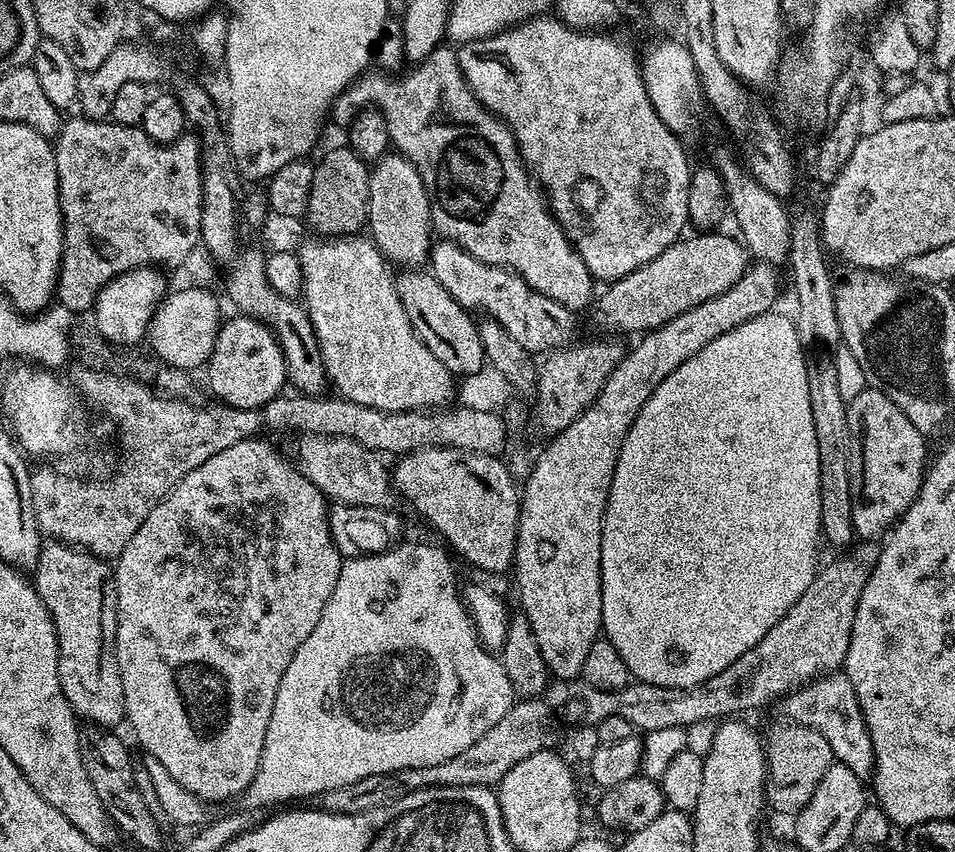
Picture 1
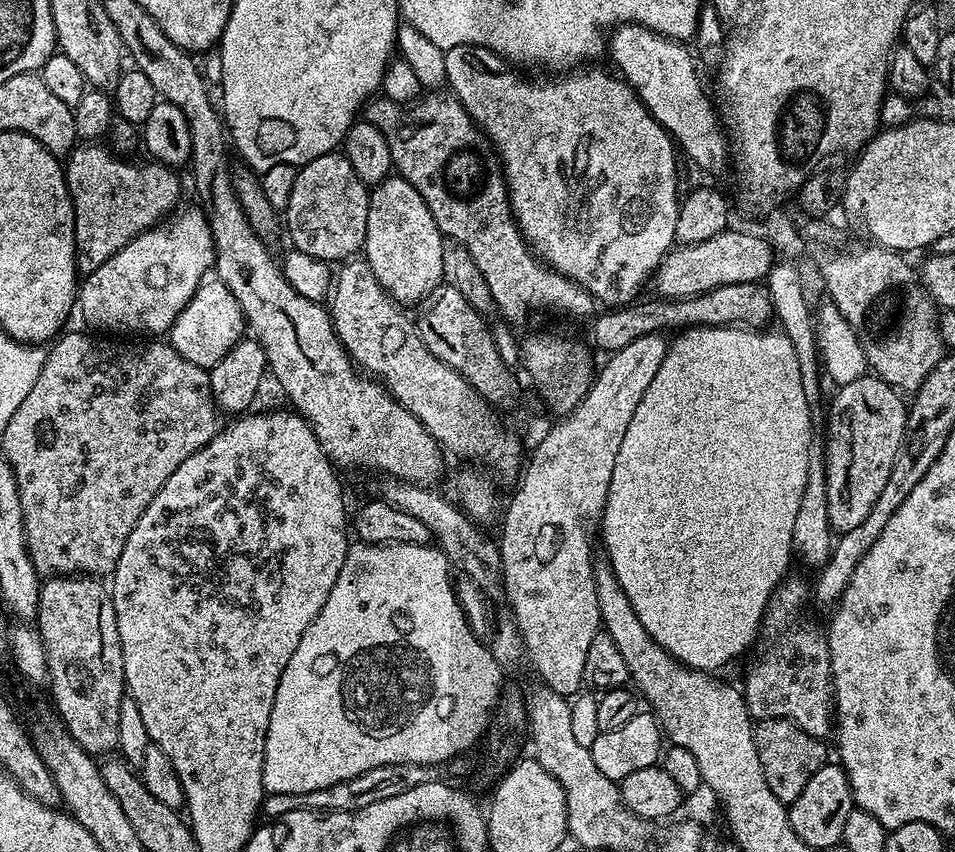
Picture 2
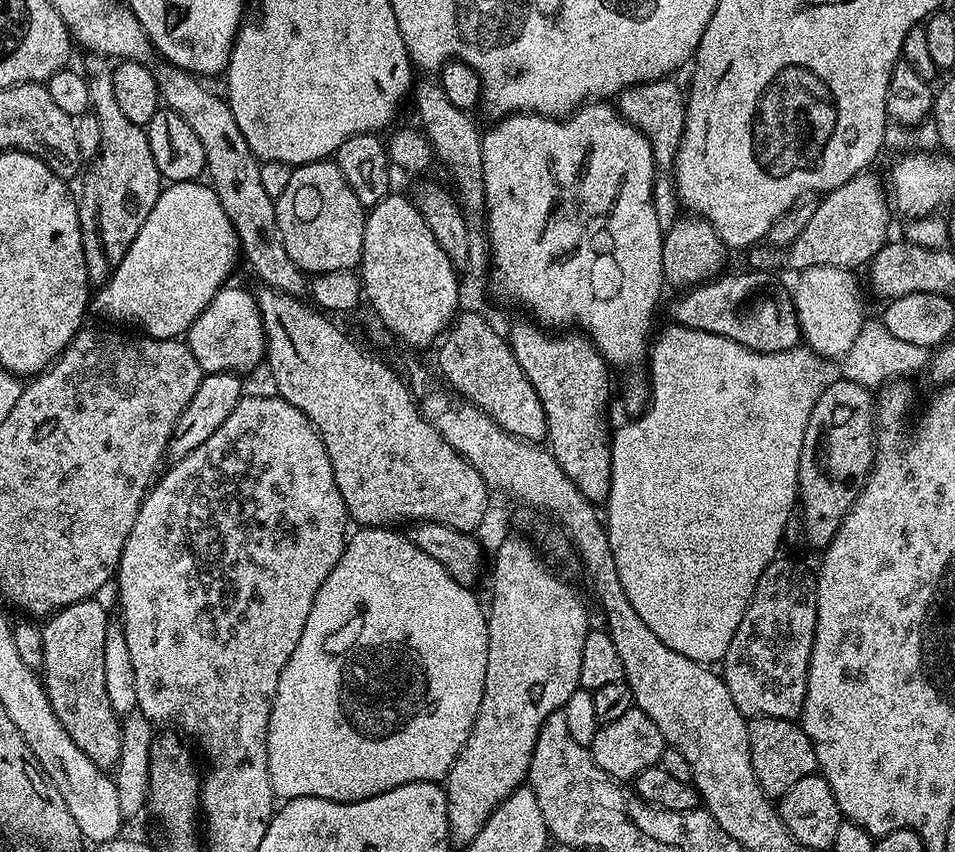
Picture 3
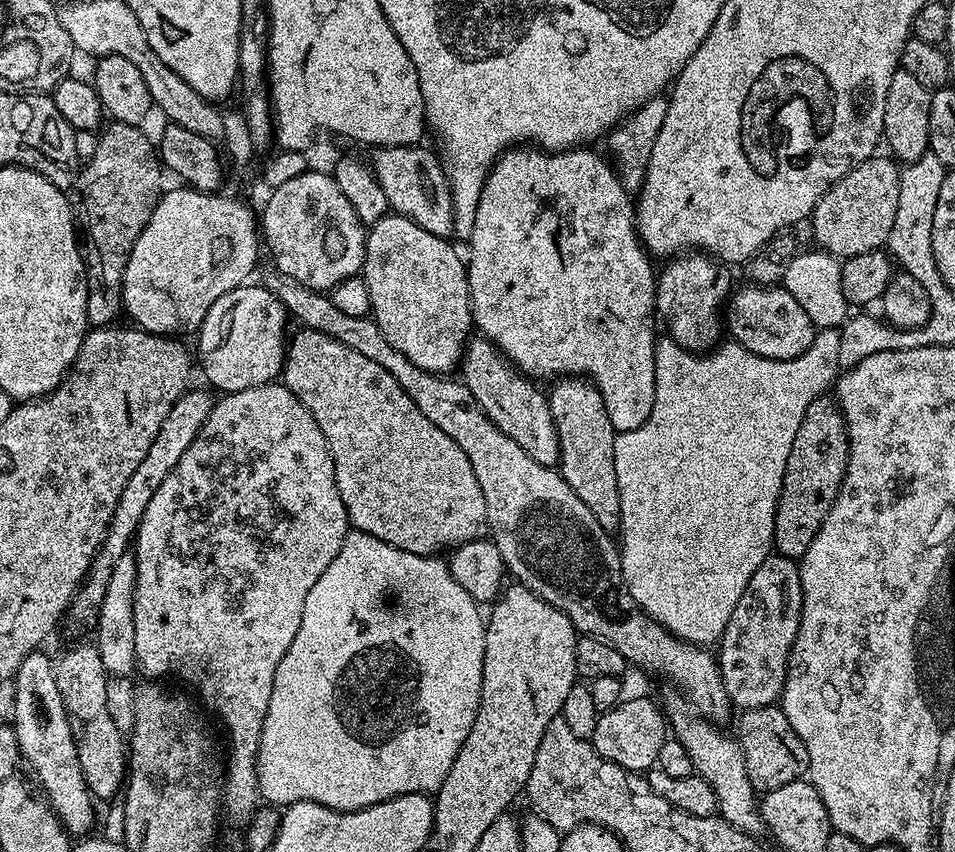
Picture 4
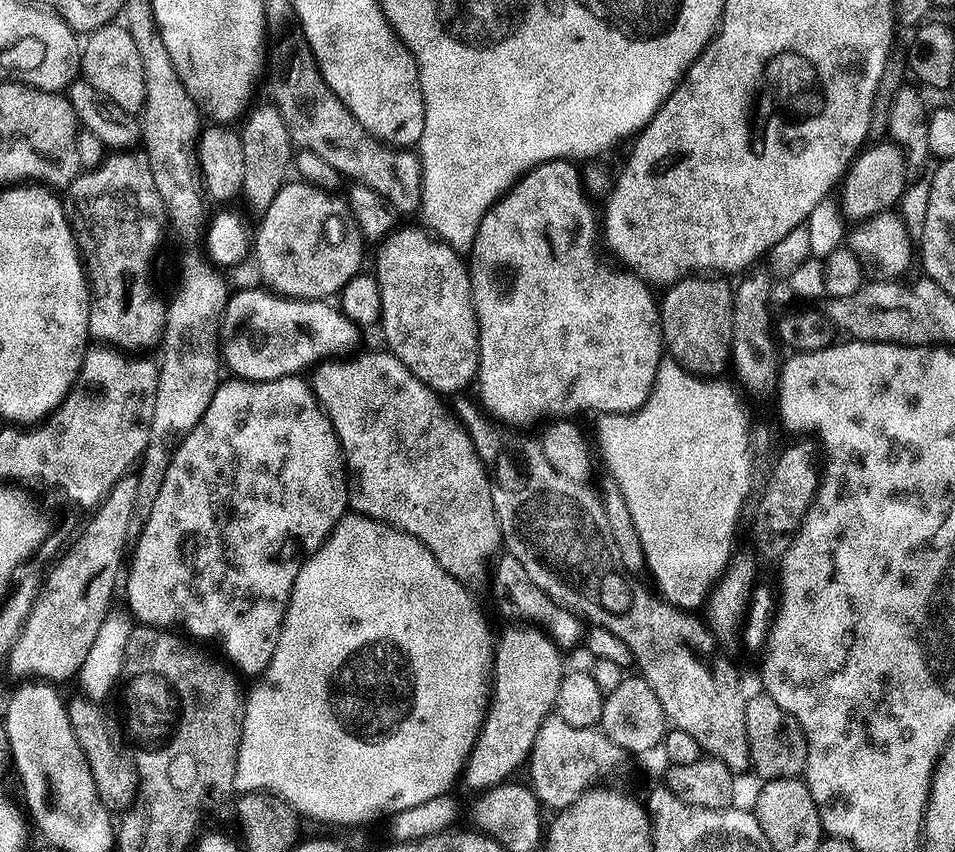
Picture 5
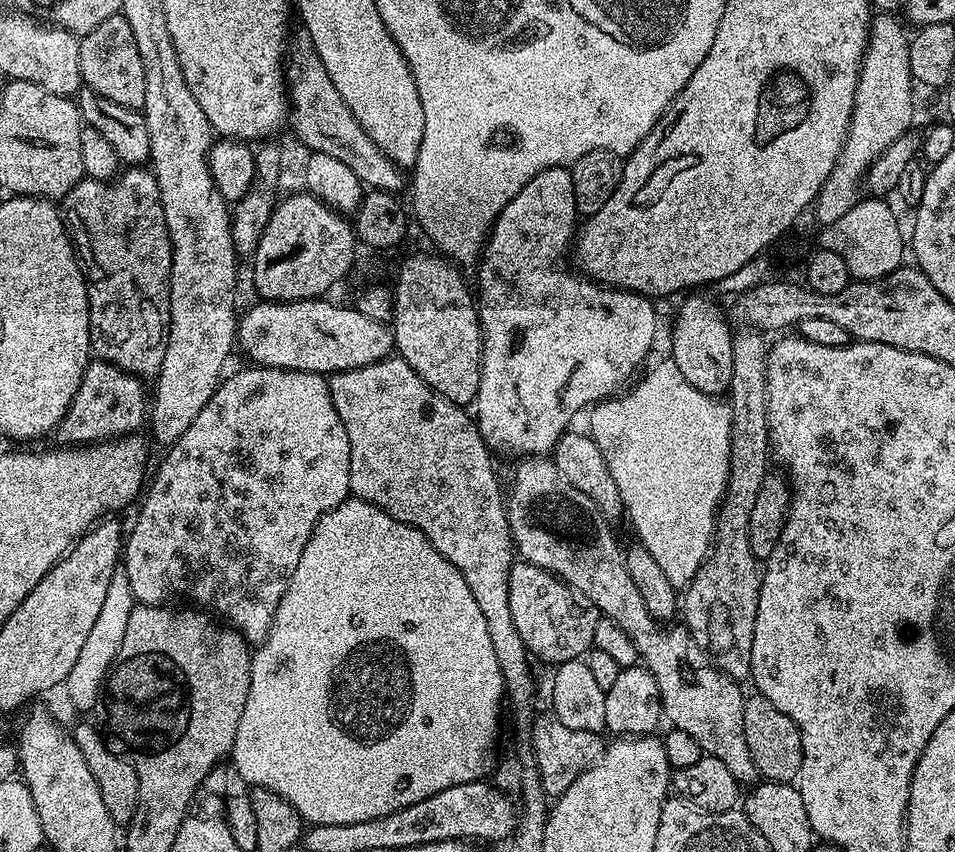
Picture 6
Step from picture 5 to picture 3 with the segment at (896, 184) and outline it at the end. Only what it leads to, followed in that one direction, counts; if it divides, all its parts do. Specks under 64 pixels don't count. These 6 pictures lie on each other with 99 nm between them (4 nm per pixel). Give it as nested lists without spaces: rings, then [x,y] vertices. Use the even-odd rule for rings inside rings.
[[[874,172],[860,173],[819,199],[806,230],[802,230],[787,249],[788,262],[795,270],[818,265],[833,265],[849,270],[865,267],[889,239],[890,214],[892,210],[885,185],[883,188]]]

